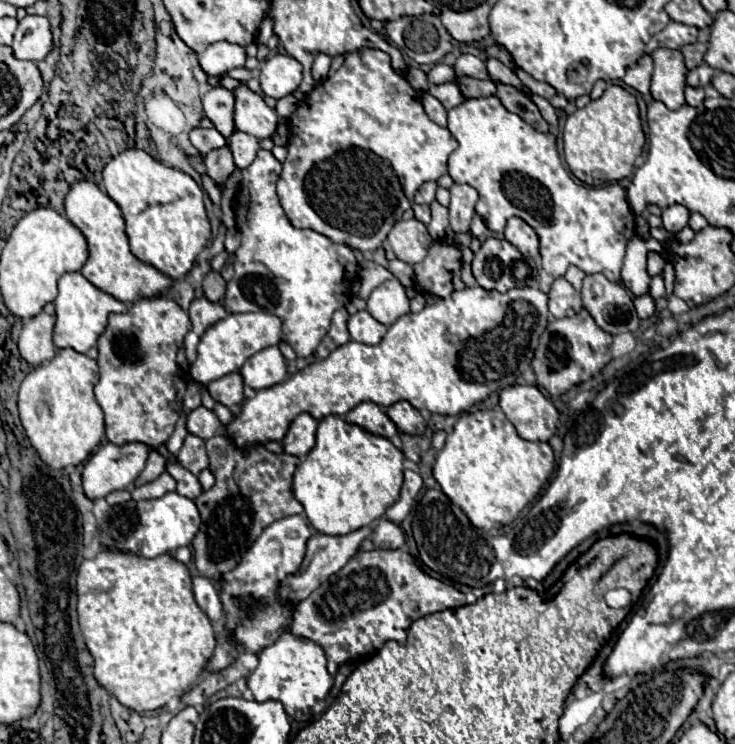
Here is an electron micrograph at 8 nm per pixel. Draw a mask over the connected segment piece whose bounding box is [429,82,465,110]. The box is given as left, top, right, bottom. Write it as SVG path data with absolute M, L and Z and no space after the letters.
M449 82L449 84L439 84L439 86L435 86L435 84L431 84L431 88L429 88L429 94L433 94L447 110L449 108L455 108L457 104L461 104L461 100L465 100L463 98L463 94L459 92L459 88L457 88L457 84L455 82Z

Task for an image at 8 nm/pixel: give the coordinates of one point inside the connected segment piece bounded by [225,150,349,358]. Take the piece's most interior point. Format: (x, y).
(299, 275)

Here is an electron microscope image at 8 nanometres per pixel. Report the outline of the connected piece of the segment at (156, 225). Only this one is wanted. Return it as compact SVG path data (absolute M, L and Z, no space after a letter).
M125 150L105 166L103 186L123 212L133 256L151 264L171 280L185 276L211 238L203 190L197 182L175 168L159 164L143 150Z

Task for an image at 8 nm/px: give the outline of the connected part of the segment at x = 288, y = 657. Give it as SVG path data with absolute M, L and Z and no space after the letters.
M283 632L275 644L257 652L259 666L249 674L247 688L253 692L257 702L279 700L293 720L315 720L325 712L325 698L333 686L333 676L327 672L327 658L319 644L293 636L291 632Z

